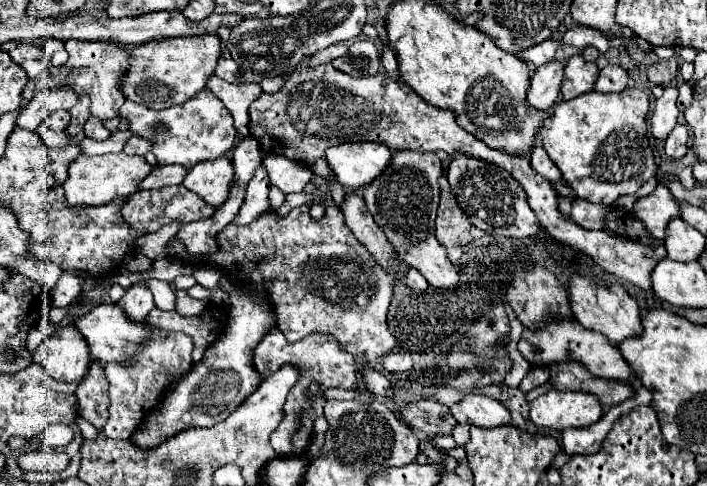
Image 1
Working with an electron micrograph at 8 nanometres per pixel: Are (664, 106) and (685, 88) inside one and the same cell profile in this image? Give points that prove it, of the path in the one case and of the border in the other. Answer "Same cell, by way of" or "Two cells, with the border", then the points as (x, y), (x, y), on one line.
Two cells, with the border (676, 85), (676, 88), (678, 89), (678, 99), (676, 104), (679, 108), (679, 111), (682, 114)

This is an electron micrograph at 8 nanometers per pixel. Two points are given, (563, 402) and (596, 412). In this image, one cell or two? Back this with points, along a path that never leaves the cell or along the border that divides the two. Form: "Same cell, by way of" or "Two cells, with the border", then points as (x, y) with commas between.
Same cell, by way of (567, 412)

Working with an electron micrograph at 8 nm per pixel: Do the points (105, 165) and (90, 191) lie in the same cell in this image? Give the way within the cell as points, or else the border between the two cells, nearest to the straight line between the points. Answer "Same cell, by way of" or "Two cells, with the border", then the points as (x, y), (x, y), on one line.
Same cell, by way of (99, 180)

